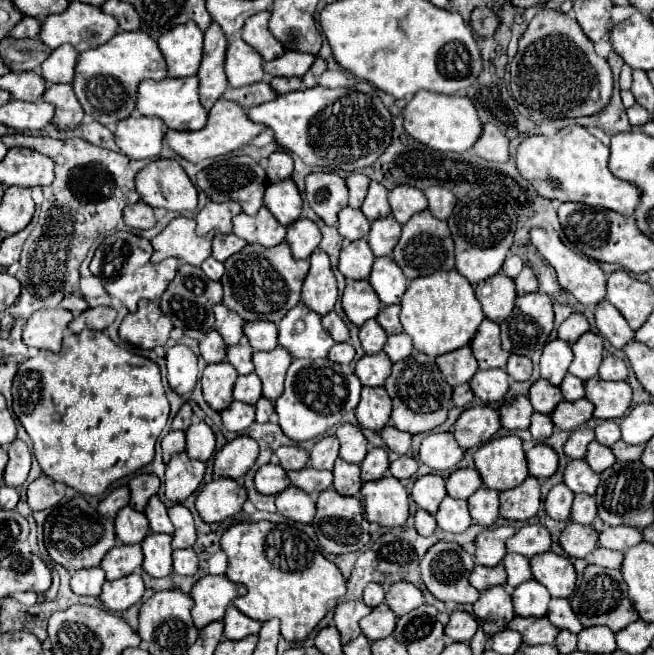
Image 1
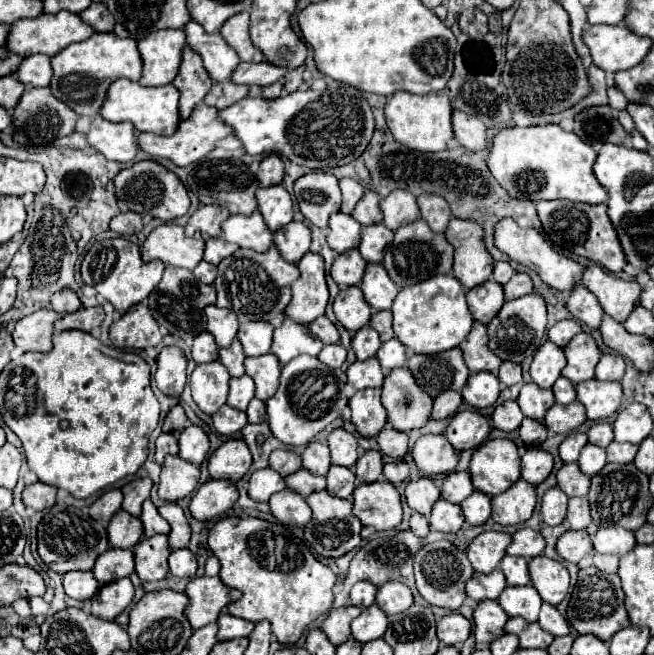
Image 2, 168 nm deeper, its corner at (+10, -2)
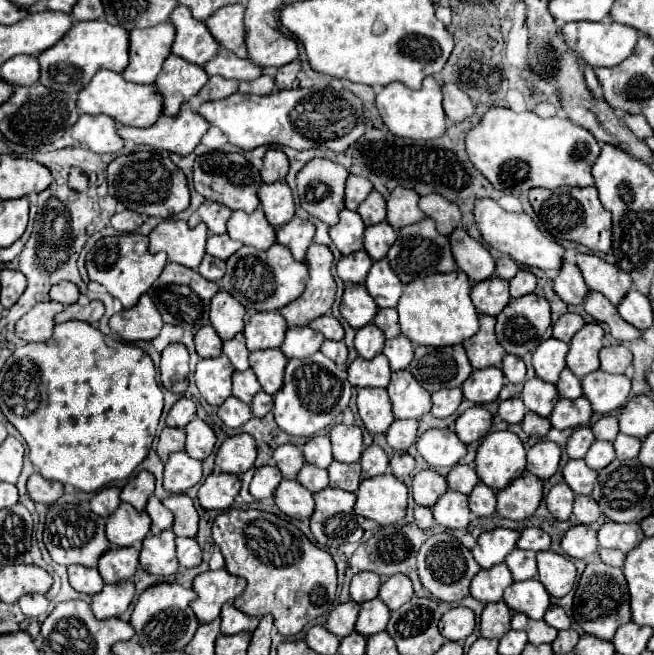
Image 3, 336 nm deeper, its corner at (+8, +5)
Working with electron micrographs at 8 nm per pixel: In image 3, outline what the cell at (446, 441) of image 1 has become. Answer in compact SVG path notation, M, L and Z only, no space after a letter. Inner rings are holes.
M426 430L418 442L416 448L420 456L434 468L440 466L454 466L458 460L466 456L466 446L458 440L456 432L446 430Z

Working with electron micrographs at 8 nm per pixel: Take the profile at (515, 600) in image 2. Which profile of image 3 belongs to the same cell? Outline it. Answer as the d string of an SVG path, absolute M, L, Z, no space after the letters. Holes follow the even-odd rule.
M538 580L514 582L504 590L504 602L510 606L510 610L522 612L534 620L540 620L552 604L550 594Z

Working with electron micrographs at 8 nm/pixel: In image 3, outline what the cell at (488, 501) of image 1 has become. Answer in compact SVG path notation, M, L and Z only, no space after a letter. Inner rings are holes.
M478 482L478 486L470 494L470 512L476 516L492 516L496 510L496 492L486 484Z

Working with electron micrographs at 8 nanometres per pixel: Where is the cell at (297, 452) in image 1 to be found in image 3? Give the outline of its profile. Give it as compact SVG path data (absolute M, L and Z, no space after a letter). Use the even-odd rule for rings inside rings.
M282 444L274 450L274 464L280 468L282 476L288 480L294 480L304 466L302 450L294 444Z

